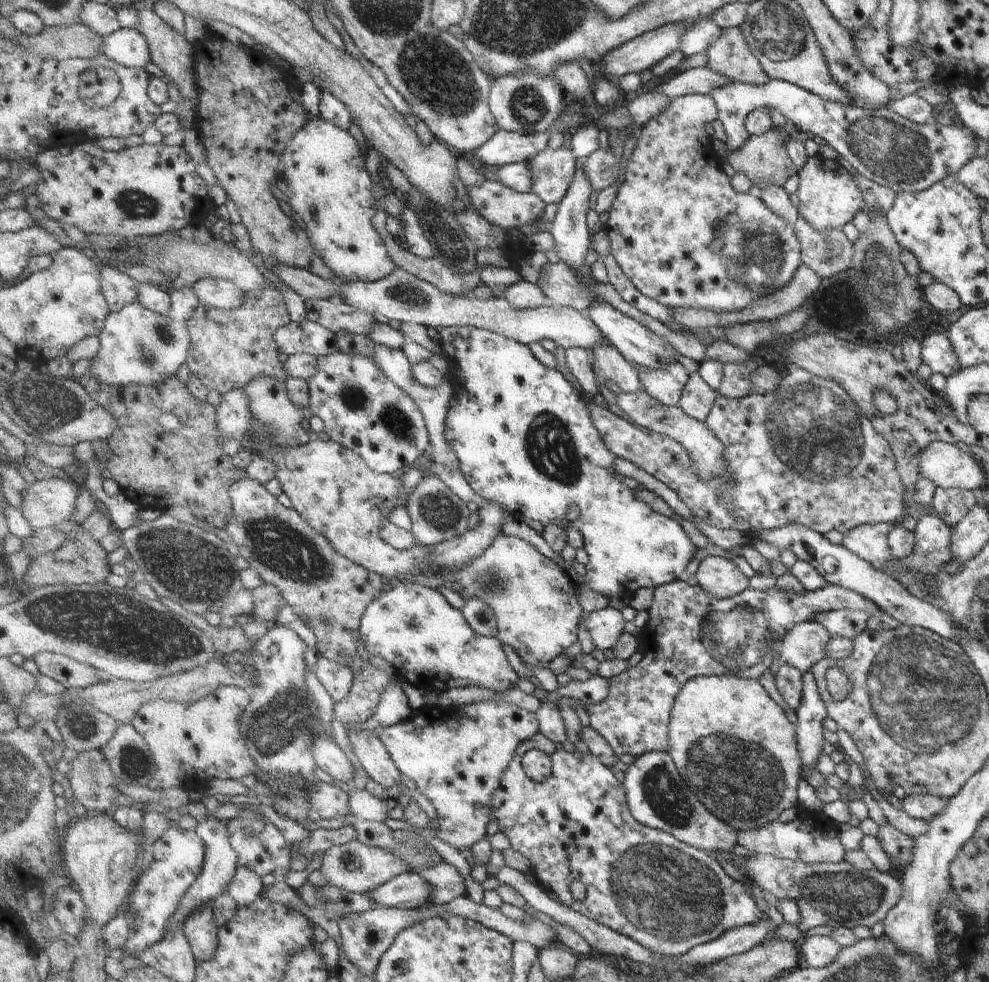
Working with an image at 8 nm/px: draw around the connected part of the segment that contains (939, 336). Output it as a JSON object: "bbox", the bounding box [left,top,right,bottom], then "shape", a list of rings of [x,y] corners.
{"bbox":[919,333,959,377],"shape":[[[932,333],[924,337],[919,343],[921,363],[927,364],[931,372],[939,372],[948,377],[959,372],[959,362],[955,356],[955,350],[943,333]]]}

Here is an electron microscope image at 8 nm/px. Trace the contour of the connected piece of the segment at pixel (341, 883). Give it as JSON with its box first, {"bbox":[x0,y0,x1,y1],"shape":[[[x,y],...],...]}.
{"bbox":[320,840,413,893],"shape":[[[359,840],[327,850],[322,858],[320,869],[329,885],[355,893],[367,893],[395,877],[407,874],[407,872],[413,873],[413,870],[407,866],[407,862],[397,858],[393,852],[387,852],[379,847],[367,846]]]}

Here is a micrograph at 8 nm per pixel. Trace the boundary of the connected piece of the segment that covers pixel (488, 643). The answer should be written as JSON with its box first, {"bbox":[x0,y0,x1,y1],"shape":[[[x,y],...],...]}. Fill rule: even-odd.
{"bbox":[360,583,519,692],"shape":[[[399,583],[387,592],[383,592],[367,607],[362,618],[360,641],[371,656],[383,656],[395,666],[399,677],[424,692],[443,692],[457,686],[477,686],[498,692],[518,688],[519,676],[509,664],[498,638],[479,634],[467,622],[462,610],[457,610],[447,602],[447,598],[438,590],[415,583]]]}

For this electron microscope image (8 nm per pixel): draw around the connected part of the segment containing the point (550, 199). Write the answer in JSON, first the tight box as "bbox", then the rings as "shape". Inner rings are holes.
{"bbox":[527,145,580,204],"shape":[[[572,145],[553,150],[545,148],[541,154],[527,161],[533,172],[533,191],[545,204],[561,204],[567,194],[580,160]]]}

